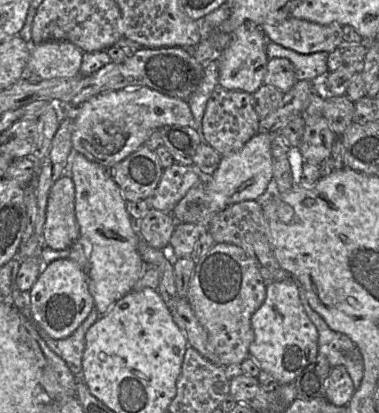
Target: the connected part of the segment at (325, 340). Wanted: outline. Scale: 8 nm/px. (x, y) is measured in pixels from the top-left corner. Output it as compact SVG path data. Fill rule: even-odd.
M288 275L296 280L300 301L318 330L318 353L326 356L331 368L344 366L353 382L354 389L358 389L363 377L363 358L359 348L348 336L328 327L323 318L310 307L303 285L294 276Z

